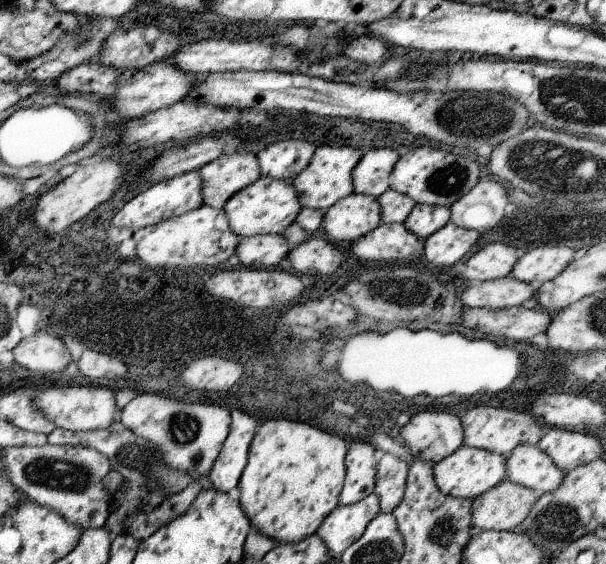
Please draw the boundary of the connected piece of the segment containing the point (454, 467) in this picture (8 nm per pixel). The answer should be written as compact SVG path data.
M461 445L459 449L455 449L453 455L445 457L439 463L433 465L433 479L435 479L435 485L441 493L455 497L455 499L473 501L481 493L485 493L491 487L505 481L505 461L507 459L503 455L495 455L495 453L489 453L489 451L471 449L471 447Z

